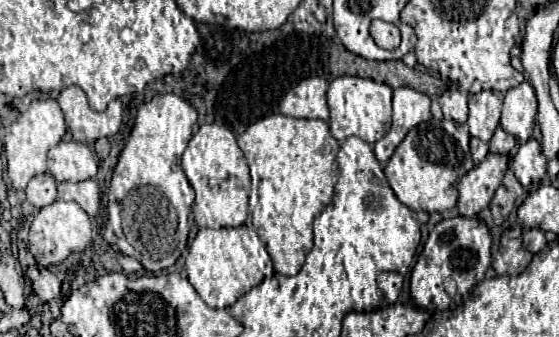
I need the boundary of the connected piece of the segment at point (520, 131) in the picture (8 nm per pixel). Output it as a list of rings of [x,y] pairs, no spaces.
[[[523,81],[521,85],[505,93],[501,111],[503,131],[513,135],[519,143],[525,143],[533,133],[535,117],[537,117],[537,99],[529,81]]]

